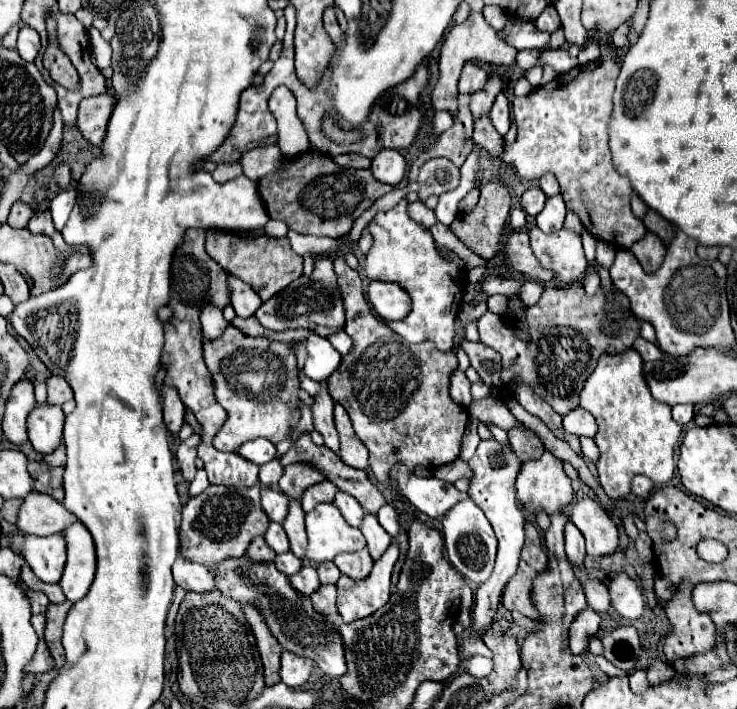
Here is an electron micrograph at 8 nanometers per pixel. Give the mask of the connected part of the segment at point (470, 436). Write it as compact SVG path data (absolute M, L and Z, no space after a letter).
M470 418L468 428L466 428L466 434L464 434L464 440L462 440L462 454L460 454L460 458L462 458L462 460L470 460L470 458L474 456L474 452L476 452L478 444L480 444L478 424L480 424L480 420Z

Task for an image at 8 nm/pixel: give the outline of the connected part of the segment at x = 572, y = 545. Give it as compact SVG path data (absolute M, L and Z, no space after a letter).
M568 522L566 530L564 530L564 538L566 538L566 556L570 562L574 564L582 564L586 550L584 550L584 536L580 536L580 530Z

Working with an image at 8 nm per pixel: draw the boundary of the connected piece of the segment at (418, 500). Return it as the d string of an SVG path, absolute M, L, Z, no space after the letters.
M406 466L392 468L390 476L396 478L398 492L430 518L438 518L446 514L454 504L468 498L468 494L456 490L454 484L438 480L434 476L418 478L412 472L408 472Z

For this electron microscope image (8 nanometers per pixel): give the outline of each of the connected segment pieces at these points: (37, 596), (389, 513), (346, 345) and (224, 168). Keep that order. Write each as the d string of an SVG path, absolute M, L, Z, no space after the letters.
M30 590L28 596L30 596L30 602L32 602L32 612L34 612L34 614L46 612L50 600L48 600L48 596L46 596L44 592L32 592L32 590Z
M386 504L384 508L380 508L380 512L376 514L376 518L378 518L378 522L384 526L384 530L390 534L390 536L398 536L400 534L400 522L398 522L398 512L390 506L390 504Z
M338 332L338 334L332 334L330 338L328 338L330 342L332 342L332 346L344 356L350 348L352 348L352 338L346 334L346 332Z
M232 162L232 164L218 164L212 172L212 178L216 182L228 182L236 176L242 176L242 164L240 162Z

